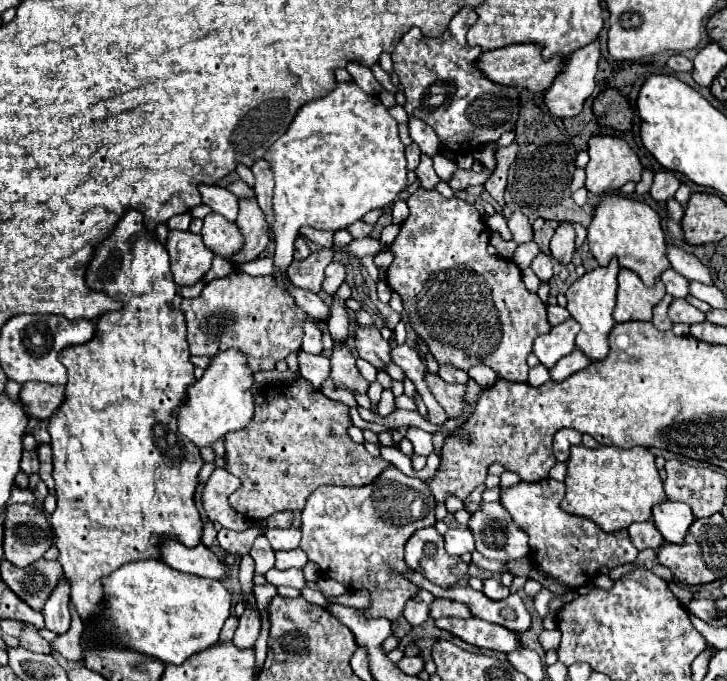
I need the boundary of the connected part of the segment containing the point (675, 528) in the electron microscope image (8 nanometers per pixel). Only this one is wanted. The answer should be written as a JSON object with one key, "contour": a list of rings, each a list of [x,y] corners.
{"contour":[[[662,502],[652,508],[652,520],[656,530],[668,544],[682,544],[688,528],[696,520],[690,506],[684,502]]]}

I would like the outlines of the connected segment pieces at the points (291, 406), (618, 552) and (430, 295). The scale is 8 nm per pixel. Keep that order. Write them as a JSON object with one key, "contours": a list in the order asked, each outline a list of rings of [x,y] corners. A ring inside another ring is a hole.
{"contours":[[[[306,380],[292,382],[290,386],[274,386],[260,390],[256,394],[256,410],[252,422],[242,430],[230,432],[224,442],[228,460],[226,470],[238,476],[242,482],[242,488],[230,496],[228,504],[250,520],[262,520],[284,510],[304,510],[308,496],[318,486],[366,486],[374,482],[384,472],[384,468],[388,468],[388,462],[380,456],[372,458],[362,444],[356,444],[348,436],[350,426],[352,420],[348,416],[348,406],[326,398]]],[[[552,478],[540,482],[518,482],[510,488],[500,488],[500,502],[512,514],[516,524],[528,532],[532,564],[566,584],[570,590],[576,590],[588,584],[602,566],[616,568],[632,562],[638,556],[638,550],[630,542],[628,530],[604,532],[592,520],[564,512],[560,508],[564,492],[564,484]]],[[[418,188],[410,198],[408,198],[408,208],[410,208],[410,216],[408,220],[402,224],[402,230],[400,234],[396,236],[396,240],[392,242],[392,254],[394,254],[394,262],[390,264],[388,272],[386,272],[386,282],[390,284],[390,288],[394,292],[400,294],[402,302],[404,302],[404,310],[408,312],[408,318],[410,318],[410,324],[414,328],[414,332],[428,344],[430,348],[430,354],[436,358],[436,362],[442,366],[442,364],[450,364],[458,370],[464,370],[468,372],[472,366],[478,366],[478,364],[486,364],[490,366],[500,378],[504,378],[510,382],[528,382],[528,354],[532,352],[532,342],[550,332],[552,326],[548,324],[546,320],[546,308],[542,304],[542,300],[538,298],[538,294],[530,294],[526,288],[524,288],[524,282],[522,282],[522,274],[518,270],[518,266],[512,262],[512,260],[506,260],[506,258],[500,258],[500,256],[490,256],[486,246],[488,246],[488,236],[490,236],[490,230],[486,226],[486,222],[482,222],[480,218],[480,212],[460,200],[460,198],[450,198],[446,200],[444,196],[440,196],[436,190],[424,190],[424,188]]]]}

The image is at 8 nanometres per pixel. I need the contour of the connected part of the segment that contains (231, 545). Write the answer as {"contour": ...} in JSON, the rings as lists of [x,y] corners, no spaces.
{"contour":[[[259,522],[254,523],[246,532],[234,532],[234,530],[226,530],[222,528],[218,532],[218,544],[224,552],[228,554],[238,554],[244,556],[249,553],[254,540],[262,534],[262,526]]]}

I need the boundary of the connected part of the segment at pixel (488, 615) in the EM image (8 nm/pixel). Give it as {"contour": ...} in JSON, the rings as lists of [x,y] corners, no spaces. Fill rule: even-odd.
{"contour":[[[420,572],[404,574],[404,578],[408,578],[418,588],[428,590],[436,598],[462,602],[468,606],[472,616],[482,618],[486,622],[500,624],[500,626],[504,626],[516,634],[522,634],[532,626],[532,616],[526,610],[524,600],[517,593],[511,593],[506,599],[496,602],[496,600],[490,600],[488,596],[484,596],[480,590],[472,590],[470,586],[452,586],[452,588],[436,586],[430,580],[426,580]]]}

